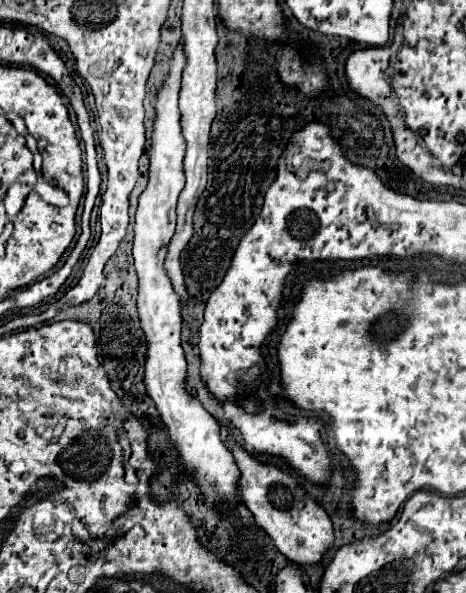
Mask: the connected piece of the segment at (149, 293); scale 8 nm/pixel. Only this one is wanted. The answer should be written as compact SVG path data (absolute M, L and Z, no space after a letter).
M180 38L174 48L170 72L164 80L162 88L156 94L154 102L154 130L152 130L152 146L148 150L150 156L150 172L148 184L138 198L138 210L134 216L134 260L138 272L138 314L142 322L142 330L148 342L148 358L146 358L146 376L144 384L148 396L156 402L162 422L166 424L172 442L178 448L178 454L188 472L196 476L200 490L206 494L206 502L212 508L222 498L232 498L240 494L236 488L236 464L228 448L220 442L218 422L210 412L202 408L202 404L186 390L186 358L180 346L180 298L172 290L172 282L168 282L164 274L164 254L168 252L168 242L174 234L176 226L176 198L184 188L184 152L186 140L180 128L180 110L178 110L178 92L180 78L186 64L184 40Z

